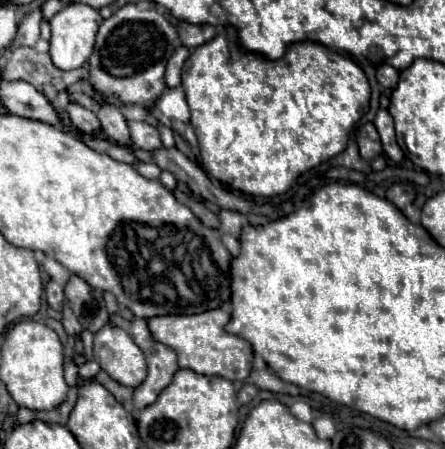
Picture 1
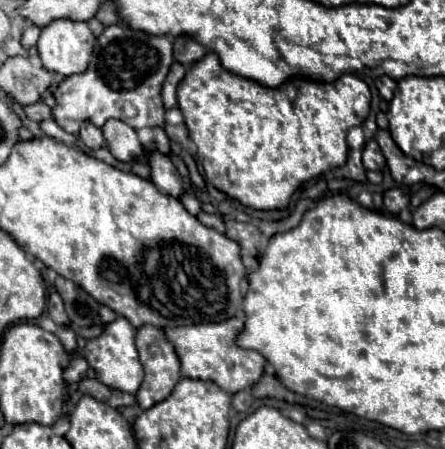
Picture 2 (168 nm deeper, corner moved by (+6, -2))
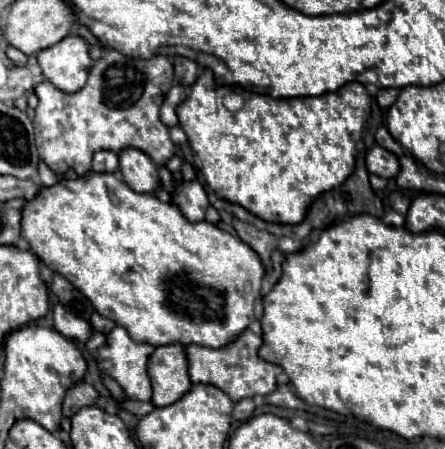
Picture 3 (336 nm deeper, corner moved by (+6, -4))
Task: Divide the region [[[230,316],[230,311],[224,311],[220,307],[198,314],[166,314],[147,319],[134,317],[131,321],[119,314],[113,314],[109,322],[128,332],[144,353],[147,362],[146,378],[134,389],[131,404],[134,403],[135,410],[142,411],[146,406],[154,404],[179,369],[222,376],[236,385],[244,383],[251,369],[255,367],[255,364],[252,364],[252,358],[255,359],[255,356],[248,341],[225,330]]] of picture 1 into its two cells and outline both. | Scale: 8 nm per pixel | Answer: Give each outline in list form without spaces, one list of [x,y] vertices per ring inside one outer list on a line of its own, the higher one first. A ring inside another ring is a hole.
[[[218,307],[198,314],[155,316],[147,318],[147,324],[152,338],[175,352],[179,369],[189,369],[198,374],[222,376],[240,385],[255,367],[255,364],[252,364],[252,358],[255,359],[255,356],[252,345],[248,341],[235,334],[229,334],[225,330],[230,316],[230,311],[224,311]]]
[[[113,314],[109,322],[126,330],[144,353],[147,375],[134,389],[131,401],[131,404],[134,403],[136,406],[136,411],[142,411],[146,406],[154,404],[162,390],[172,382],[174,373],[179,370],[177,356],[168,346],[152,338],[147,319],[134,317],[131,321],[127,321],[123,316]]]

